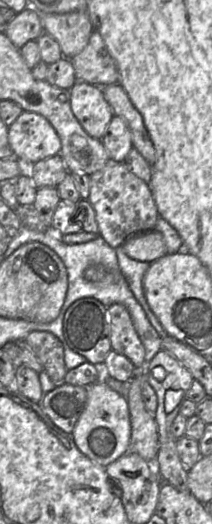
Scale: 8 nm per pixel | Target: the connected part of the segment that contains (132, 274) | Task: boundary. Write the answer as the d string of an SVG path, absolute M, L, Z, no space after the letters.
M121 246L115 248L115 251L119 268L125 277L134 297L143 308L150 324L153 326L161 338L166 337L168 334L158 321L157 317L151 311L144 295L142 281L144 274L151 263L138 261L128 257L122 250Z

